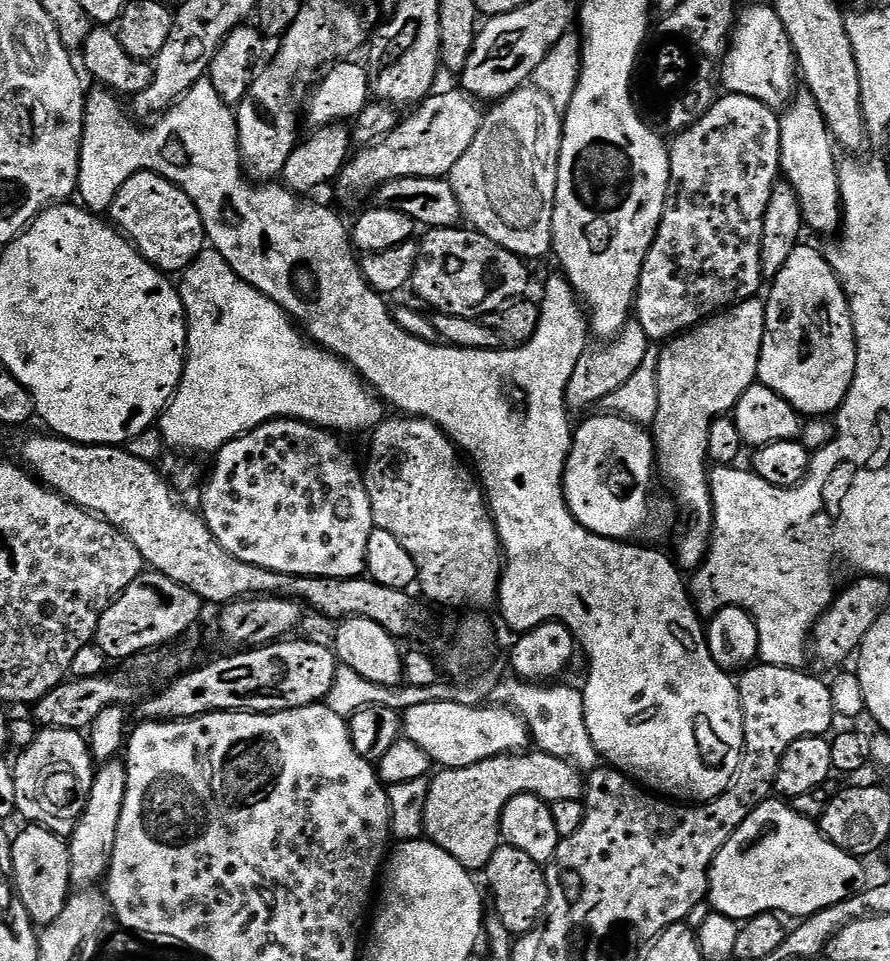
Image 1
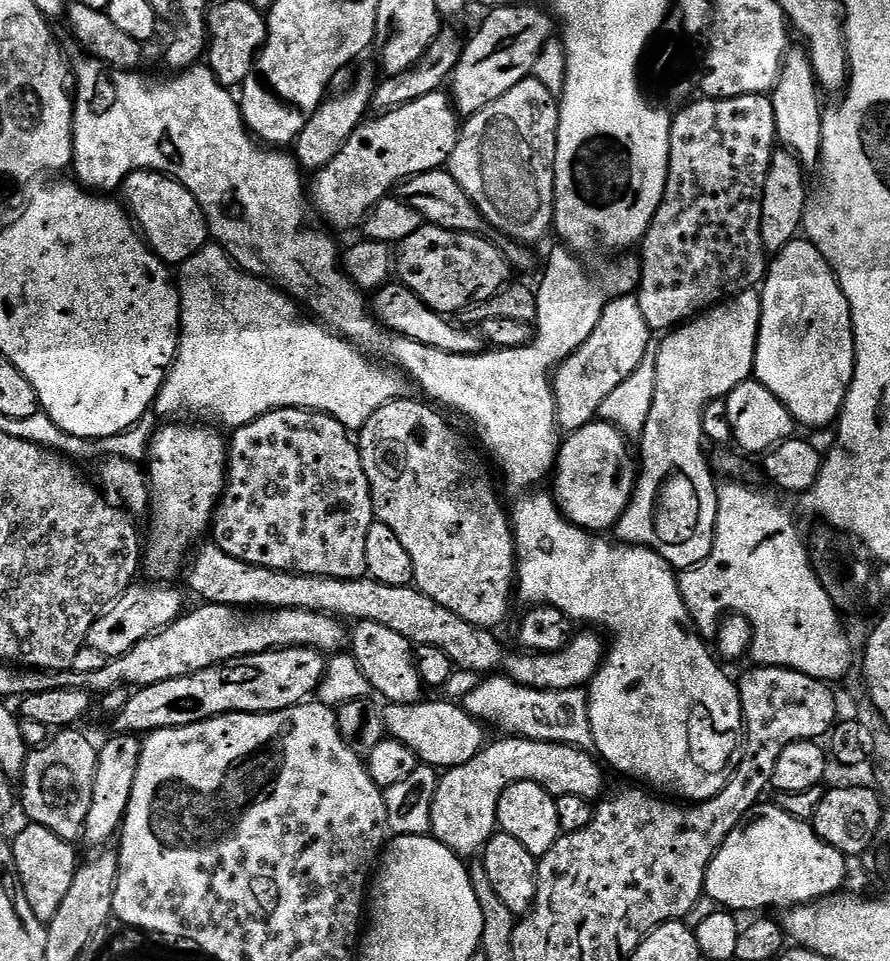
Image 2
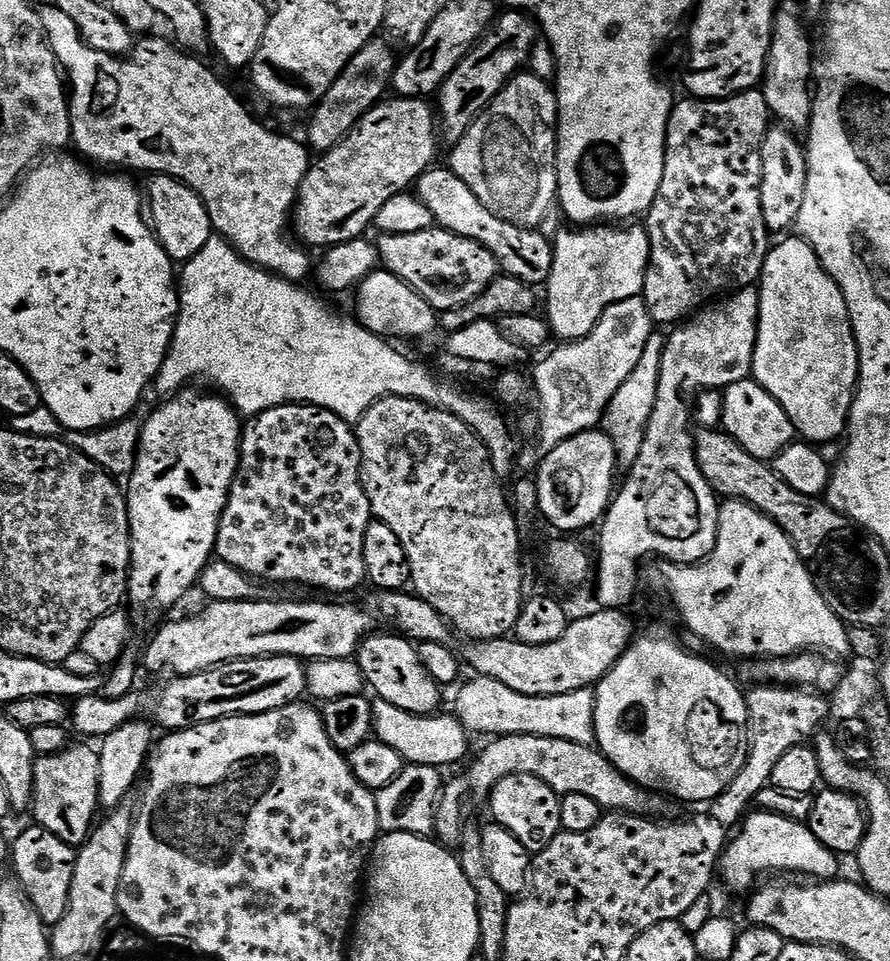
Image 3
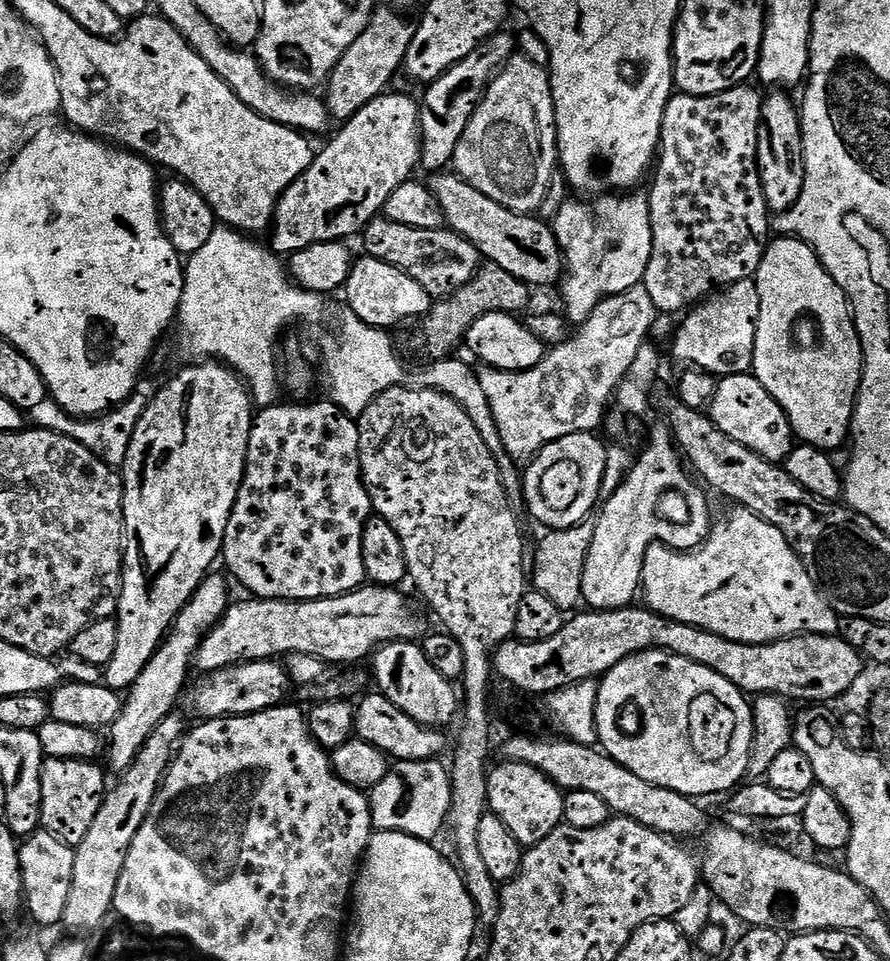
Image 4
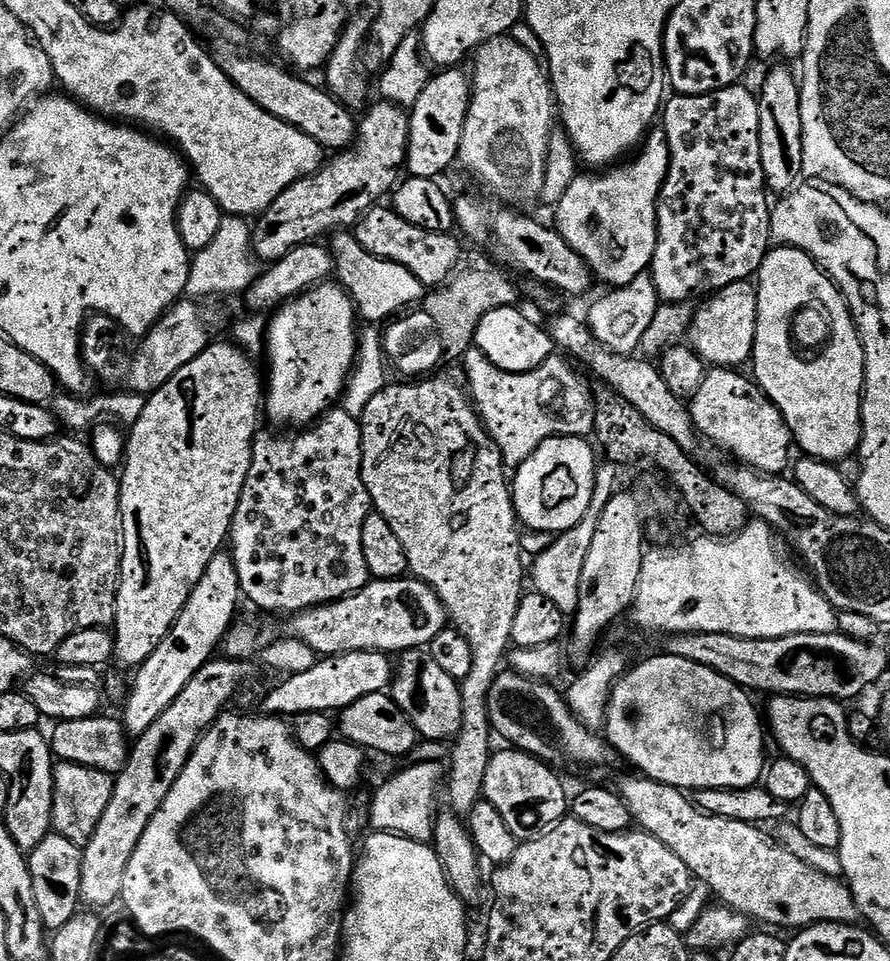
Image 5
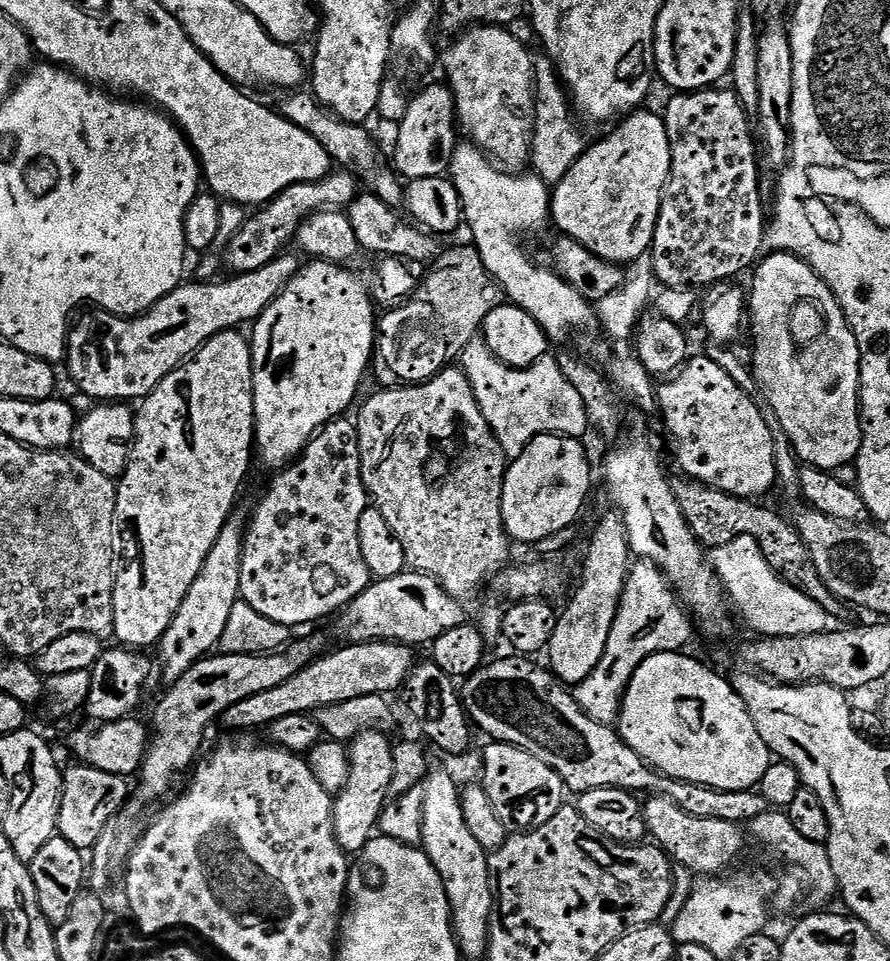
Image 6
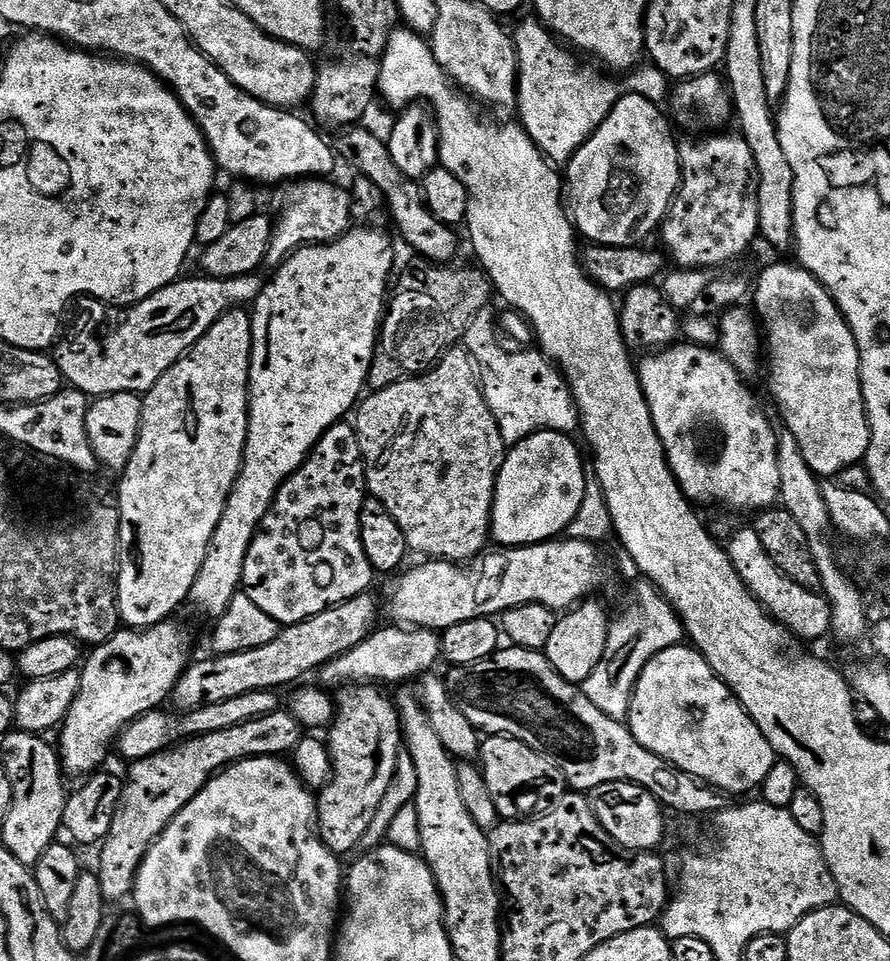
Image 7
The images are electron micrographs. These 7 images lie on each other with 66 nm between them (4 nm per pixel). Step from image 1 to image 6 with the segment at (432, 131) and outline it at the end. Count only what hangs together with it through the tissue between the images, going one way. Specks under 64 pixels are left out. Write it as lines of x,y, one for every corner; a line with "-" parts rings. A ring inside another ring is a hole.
336,170
319,182
305,182
291,184
285,192
280,193
274,200
269,200
251,217
245,219
244,225
232,236
232,241
226,246
226,268
229,273
249,272
262,270
274,258
278,258
285,251
287,244
291,245
296,239
296,232
301,224
312,215
326,208
337,210
347,209
348,205
356,199
357,177
347,170

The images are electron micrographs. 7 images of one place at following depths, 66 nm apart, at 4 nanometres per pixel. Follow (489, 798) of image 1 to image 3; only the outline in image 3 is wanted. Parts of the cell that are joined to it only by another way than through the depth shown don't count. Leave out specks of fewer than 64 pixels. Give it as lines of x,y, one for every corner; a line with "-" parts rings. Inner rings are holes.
534,734
498,736
489,739
485,744
488,745
481,750
480,757
473,762
472,769
468,772
468,784
464,780
452,780
443,785
440,802
436,806
434,836
445,846
459,845
460,835
464,833
468,788
487,797
492,787
502,782
502,778
510,778
510,774
530,774
534,778
542,778
542,782
546,782
546,786
550,786
550,790
554,790
560,797
586,794
586,798
594,798
601,810
609,813
631,812
634,816
651,817
653,814
660,814
666,803
663,795
641,788
630,777
619,772
595,746
582,746
578,742
566,742
562,738
546,738

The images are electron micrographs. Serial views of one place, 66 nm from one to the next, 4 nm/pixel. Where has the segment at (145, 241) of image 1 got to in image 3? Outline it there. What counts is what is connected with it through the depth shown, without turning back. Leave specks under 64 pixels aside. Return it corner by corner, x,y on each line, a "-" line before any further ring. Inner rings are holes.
153,175
146,188
146,212
150,217
153,232
161,246
173,262
183,262
194,258
214,234
212,219
200,195
190,190
180,180
172,176

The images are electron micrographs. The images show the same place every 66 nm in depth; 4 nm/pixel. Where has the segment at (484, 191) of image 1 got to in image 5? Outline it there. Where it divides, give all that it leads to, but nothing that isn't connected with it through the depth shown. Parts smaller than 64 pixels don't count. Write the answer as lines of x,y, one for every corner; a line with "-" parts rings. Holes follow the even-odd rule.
507,35
494,37
490,41
486,41
474,52
476,58
476,69
470,72
472,81
472,101
468,107
466,114
466,126
462,130
462,142
460,143
459,163
465,164
482,183
488,188
493,188
500,196
509,196
512,200
533,200
539,197
540,191
544,189
546,182
546,154
550,146
550,138
554,131
554,97
552,95
552,86
550,77
546,71
545,65
541,61
534,58
534,54
530,54
530,50
526,50
522,46
518,46
518,42
509,38

